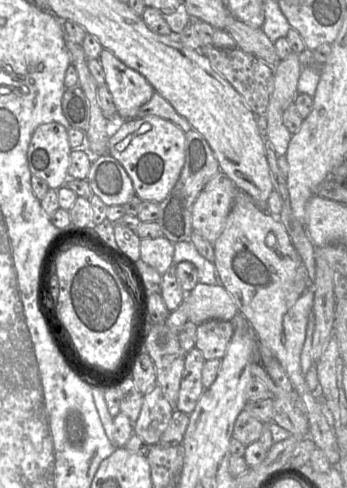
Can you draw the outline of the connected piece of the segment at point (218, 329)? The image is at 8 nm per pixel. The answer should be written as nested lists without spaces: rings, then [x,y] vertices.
[[[205,321],[197,325],[195,347],[201,351],[205,360],[222,359],[233,333],[231,321]]]

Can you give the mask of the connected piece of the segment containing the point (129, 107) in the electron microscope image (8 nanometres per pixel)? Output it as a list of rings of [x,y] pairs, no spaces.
[[[103,48],[98,59],[117,115],[124,120],[137,118],[139,108],[151,99],[154,88],[143,75],[126,66],[110,50]]]

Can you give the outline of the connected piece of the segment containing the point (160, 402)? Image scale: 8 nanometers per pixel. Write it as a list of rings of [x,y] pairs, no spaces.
[[[156,384],[143,395],[143,404],[133,434],[139,436],[148,445],[154,446],[168,427],[175,406],[165,398],[161,387]]]

